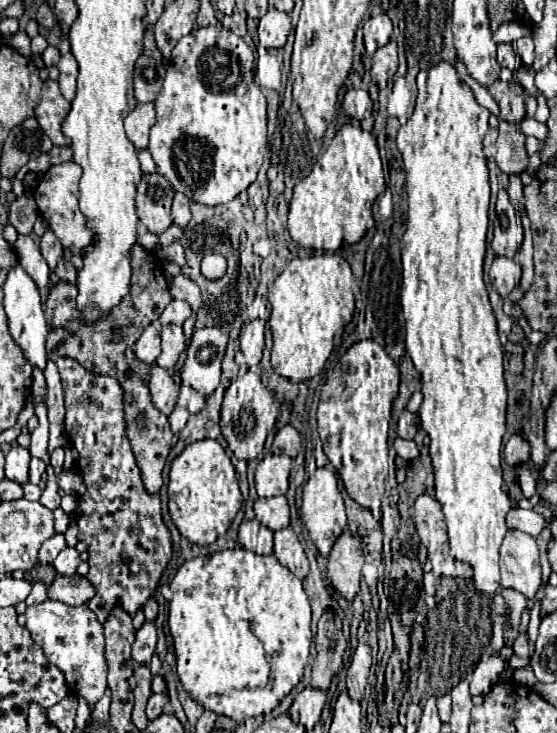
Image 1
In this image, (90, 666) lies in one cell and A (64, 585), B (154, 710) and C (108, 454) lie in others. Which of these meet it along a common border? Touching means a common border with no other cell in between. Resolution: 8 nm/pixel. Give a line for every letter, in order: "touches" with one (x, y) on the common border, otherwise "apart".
A: touches (65, 602)
B: apart
C: touches (94, 613)

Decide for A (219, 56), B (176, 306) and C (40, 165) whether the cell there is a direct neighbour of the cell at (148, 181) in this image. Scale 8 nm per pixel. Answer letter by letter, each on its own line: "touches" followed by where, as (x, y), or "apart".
A: touches (167, 180)
B: apart
C: apart

